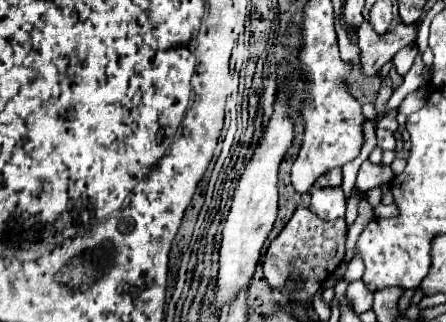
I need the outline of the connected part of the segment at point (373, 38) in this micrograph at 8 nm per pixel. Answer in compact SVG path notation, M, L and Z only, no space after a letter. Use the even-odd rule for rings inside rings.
M365 20L357 30L359 48L361 48L361 66L363 66L365 74L369 74L369 76L375 74L403 46L413 44L417 38L417 28L419 28L419 22L413 22L413 24L401 22L391 32L379 36L377 32L373 32L371 24Z

